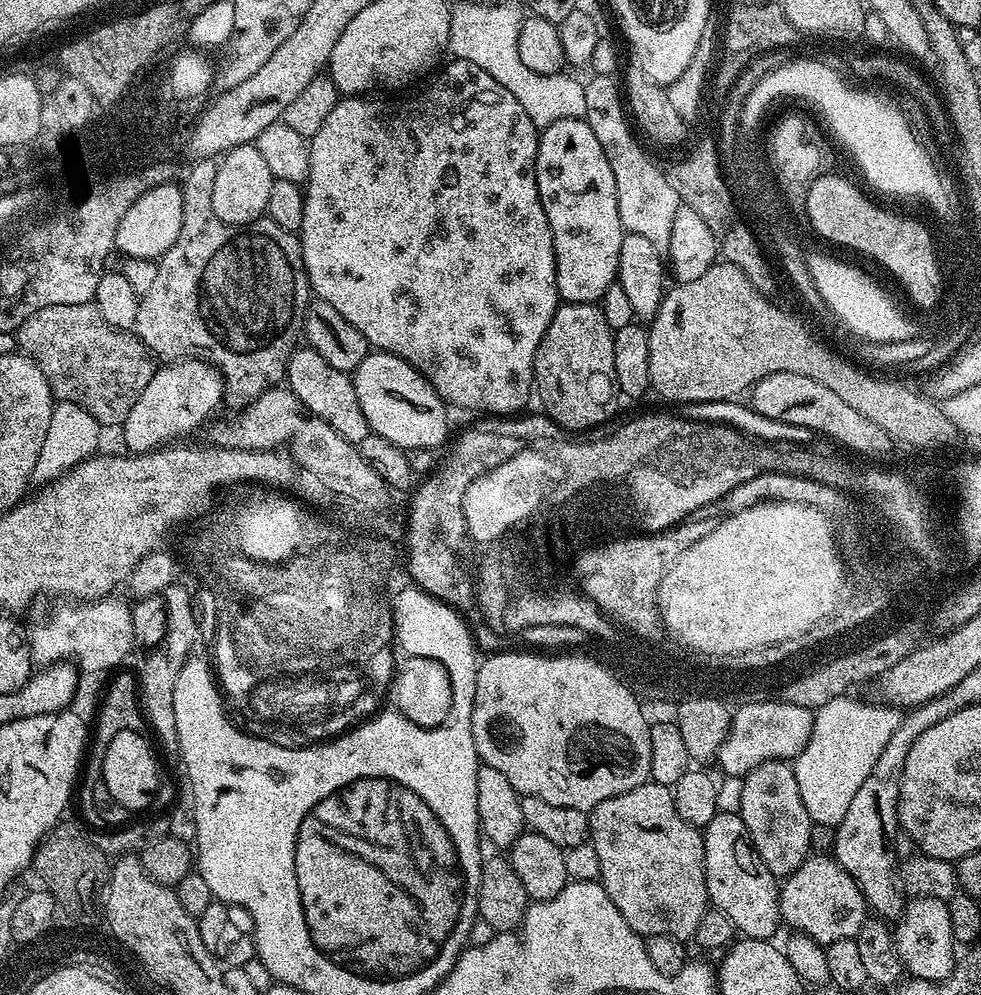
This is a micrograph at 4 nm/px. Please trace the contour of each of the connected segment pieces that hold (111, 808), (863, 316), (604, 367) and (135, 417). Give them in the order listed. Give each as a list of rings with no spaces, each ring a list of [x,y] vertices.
[[[120,670],[108,684],[108,689],[104,692],[104,701],[100,704],[100,713],[96,716],[96,728],[90,732],[90,747],[86,752],[86,759],[82,765],[82,775],[78,780],[78,800],[80,796],[80,812],[83,823],[96,830],[112,830],[123,825],[130,816],[129,809],[122,806],[122,802],[114,799],[114,794],[106,790],[106,782],[102,774],[102,762],[104,761],[104,751],[106,746],[110,746],[110,738],[122,730],[141,731],[145,727],[146,719],[141,708],[140,686],[135,675]]]
[[[820,258],[810,267],[812,278],[825,307],[845,324],[849,333],[870,342],[887,344],[891,339],[910,337],[910,324],[906,324],[898,310],[892,308],[893,297],[862,269],[836,258]]]
[[[561,303],[550,326],[546,326],[546,334],[534,354],[534,392],[537,397],[540,395],[540,400],[544,403],[543,411],[561,428],[596,428],[615,414],[621,397],[616,387],[613,331],[606,322],[606,314],[602,314],[599,303]]]
[[[185,358],[165,363],[160,367],[153,371],[150,382],[146,382],[146,390],[142,390],[138,402],[134,402],[134,406],[130,406],[130,414],[126,414],[124,419],[122,431],[124,431],[124,444],[128,447],[125,449],[129,453],[147,454],[157,451],[169,442],[179,441],[176,440],[179,436],[194,431],[216,407],[221,407],[224,399],[224,377],[213,364],[208,364],[204,360]]]

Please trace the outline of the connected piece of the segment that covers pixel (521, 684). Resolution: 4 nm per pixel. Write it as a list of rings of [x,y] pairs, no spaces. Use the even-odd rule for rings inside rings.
[[[507,650],[492,656],[481,663],[476,670],[476,697],[472,707],[472,739],[476,747],[476,755],[483,763],[494,766],[494,770],[506,774],[510,786],[521,796],[542,798],[545,802],[554,802],[554,806],[562,806],[569,810],[587,813],[596,808],[598,802],[606,802],[606,798],[614,798],[618,794],[626,794],[626,790],[634,790],[634,786],[642,786],[650,780],[650,734],[643,716],[643,710],[636,700],[633,689],[623,684],[604,664],[590,656],[586,660],[571,660],[567,654],[537,654],[532,650]]]

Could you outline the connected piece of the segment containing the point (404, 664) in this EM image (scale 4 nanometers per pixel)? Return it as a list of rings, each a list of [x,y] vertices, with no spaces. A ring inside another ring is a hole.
[[[397,653],[394,658],[394,675],[382,711],[409,721],[419,731],[439,733],[443,727],[452,727],[452,720],[456,720],[456,683],[451,678],[450,670],[446,670],[435,656]]]

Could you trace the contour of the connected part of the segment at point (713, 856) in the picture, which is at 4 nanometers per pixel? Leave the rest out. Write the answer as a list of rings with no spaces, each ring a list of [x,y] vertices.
[[[721,810],[702,829],[706,890],[711,907],[722,910],[736,927],[737,933],[750,940],[772,940],[776,927],[781,927],[780,890],[777,877],[762,862],[752,845],[746,822],[735,812]]]

